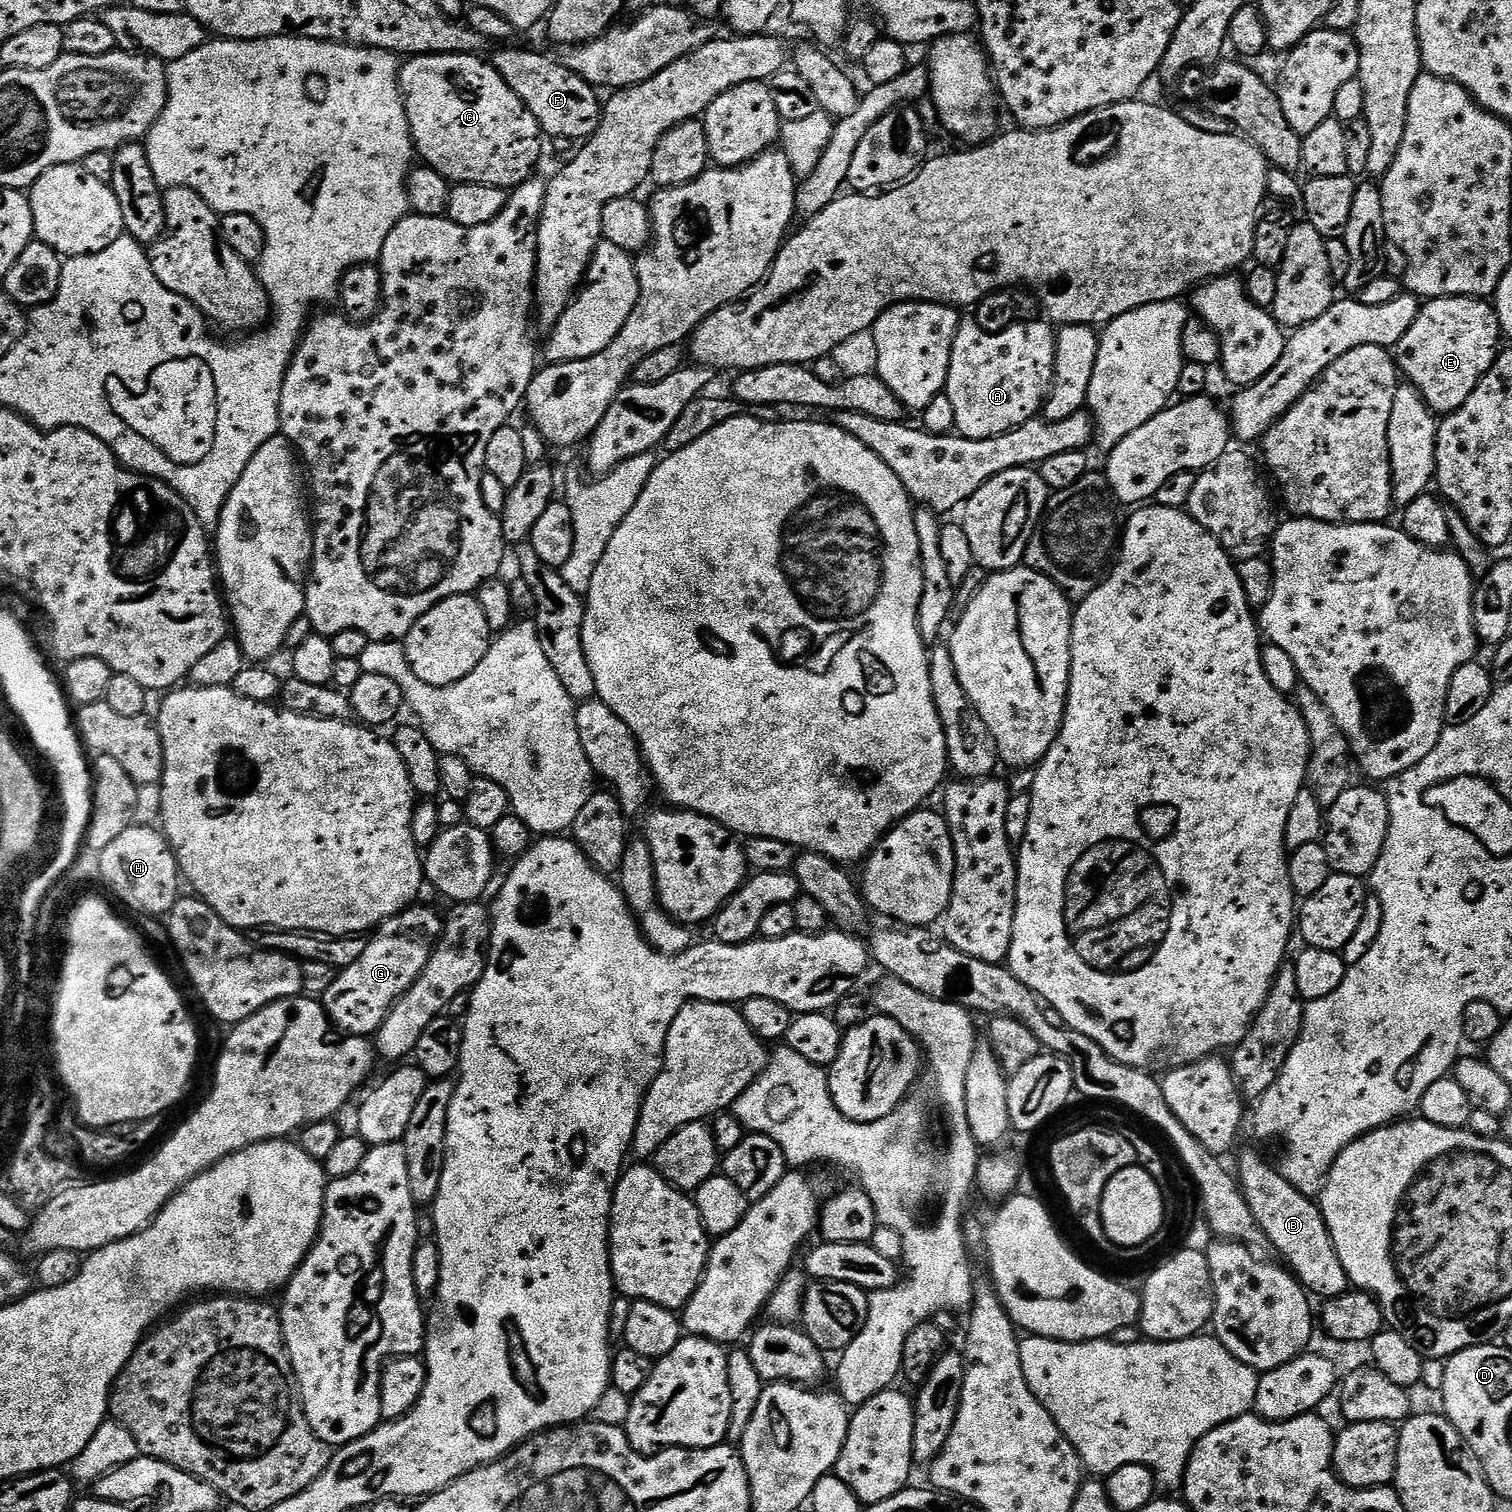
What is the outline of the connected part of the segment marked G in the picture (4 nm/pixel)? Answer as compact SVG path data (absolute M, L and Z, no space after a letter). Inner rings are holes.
M409 906L397 916L385 920L371 933L362 958L339 969L322 1003L328 1019L341 1033L350 1036L375 1037L390 1010L414 986L427 966L432 951L444 931L444 920L432 908Z

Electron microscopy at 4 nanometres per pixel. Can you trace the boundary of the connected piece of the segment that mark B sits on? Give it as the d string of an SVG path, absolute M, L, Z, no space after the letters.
M1252 1148L1246 1149L1237 1158L1234 1172L1240 1192L1250 1206L1250 1214L1254 1214L1264 1232L1265 1241L1276 1247L1277 1254L1281 1256L1279 1259L1305 1289L1313 1297L1320 1296L1324 1300L1349 1291L1348 1275L1342 1266L1342 1258L1338 1258L1338 1250L1334 1250L1319 1203L1313 1197L1302 1194L1285 1178L1279 1167L1272 1165L1271 1168Z

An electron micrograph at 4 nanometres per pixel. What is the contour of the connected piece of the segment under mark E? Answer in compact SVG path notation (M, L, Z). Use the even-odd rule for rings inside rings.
M1438 296L1421 307L1410 330L1402 334L1394 346L1394 359L1403 379L1419 390L1432 411L1447 414L1457 412L1466 398L1474 394L1478 382L1496 360L1500 340L1500 320L1487 299Z

